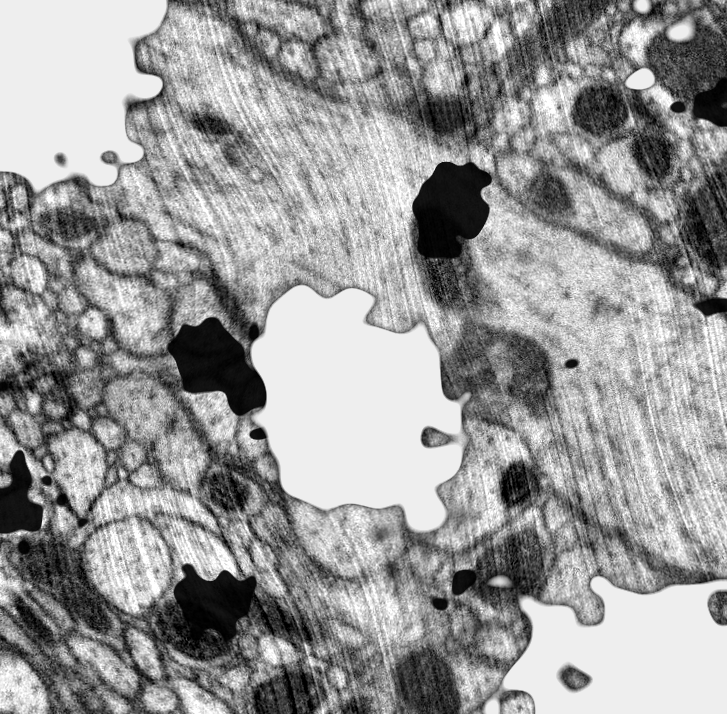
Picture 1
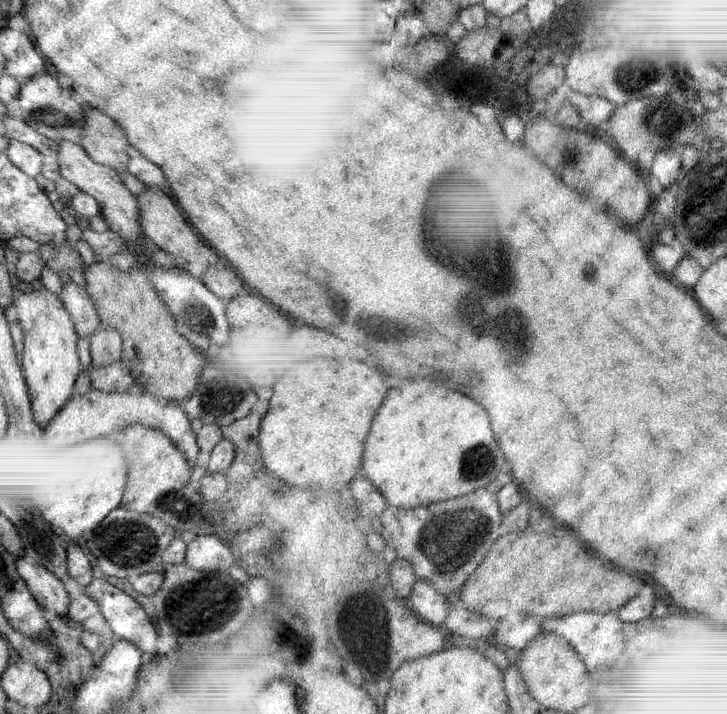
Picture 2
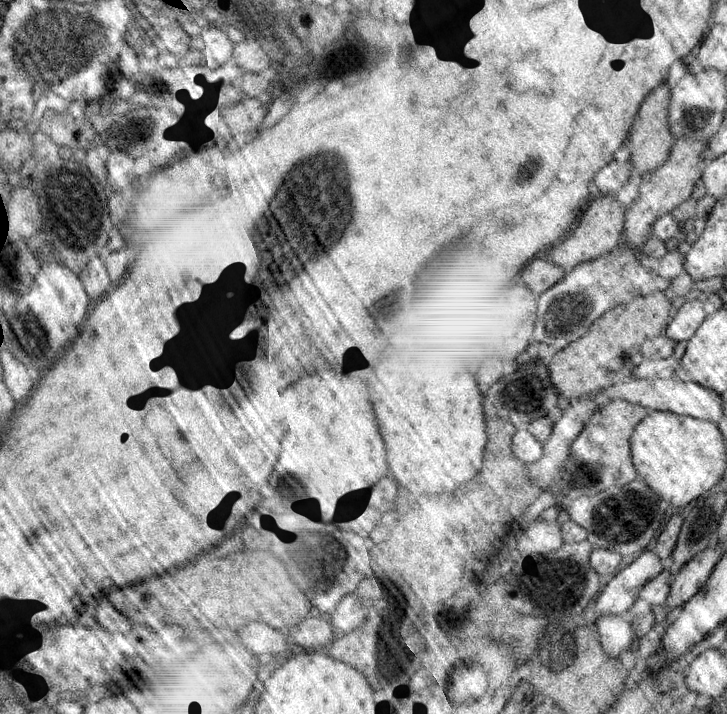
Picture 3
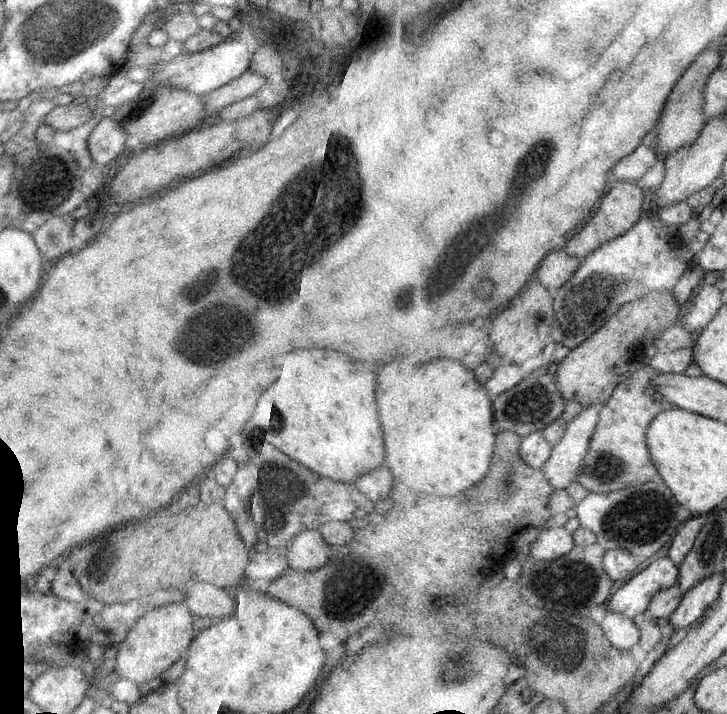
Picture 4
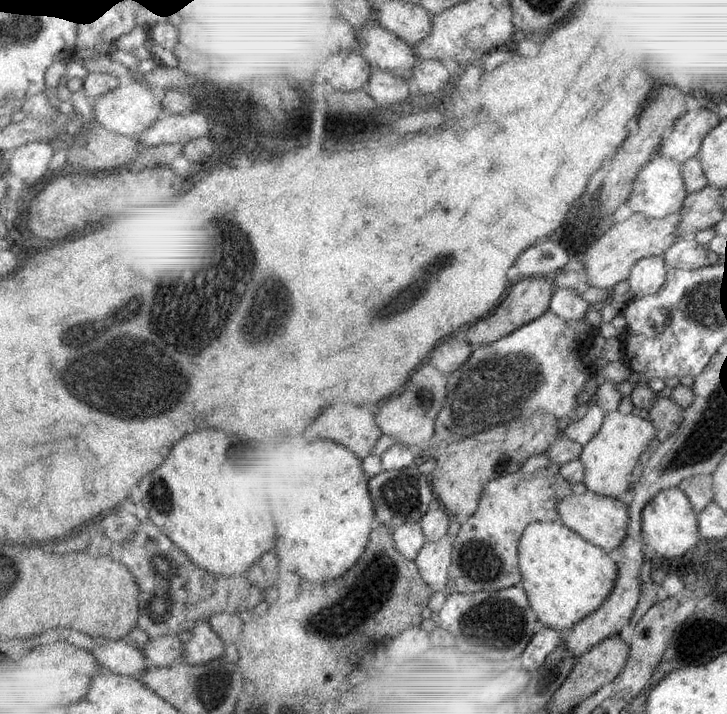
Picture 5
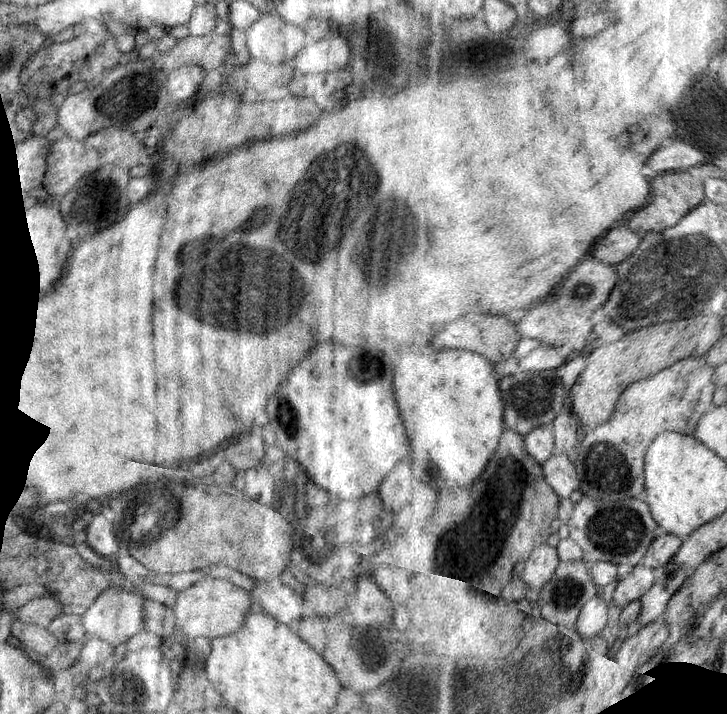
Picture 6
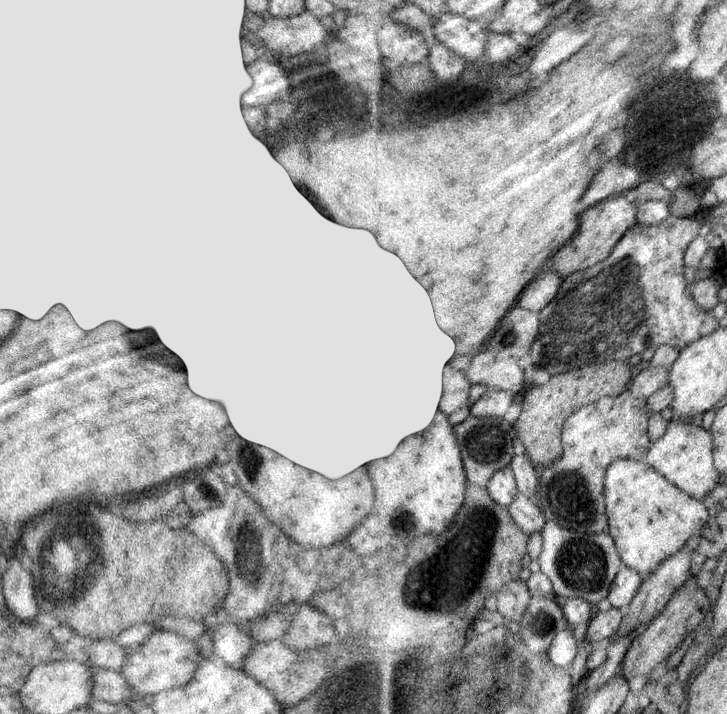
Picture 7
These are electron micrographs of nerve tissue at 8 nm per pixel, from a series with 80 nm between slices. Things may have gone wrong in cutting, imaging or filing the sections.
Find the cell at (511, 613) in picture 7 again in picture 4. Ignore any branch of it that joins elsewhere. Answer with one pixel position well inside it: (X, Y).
(554, 544)

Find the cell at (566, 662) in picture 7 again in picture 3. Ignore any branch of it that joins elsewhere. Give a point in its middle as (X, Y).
(617, 634)

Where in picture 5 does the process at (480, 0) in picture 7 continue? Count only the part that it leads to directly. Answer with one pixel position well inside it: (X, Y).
(412, 23)

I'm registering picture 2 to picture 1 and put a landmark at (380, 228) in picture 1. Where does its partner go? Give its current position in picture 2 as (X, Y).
(385, 184)

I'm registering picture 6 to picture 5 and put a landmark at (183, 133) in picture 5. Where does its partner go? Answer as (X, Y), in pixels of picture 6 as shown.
(318, 59)

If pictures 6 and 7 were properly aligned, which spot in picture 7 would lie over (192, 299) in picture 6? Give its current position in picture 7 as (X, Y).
(152, 344)

